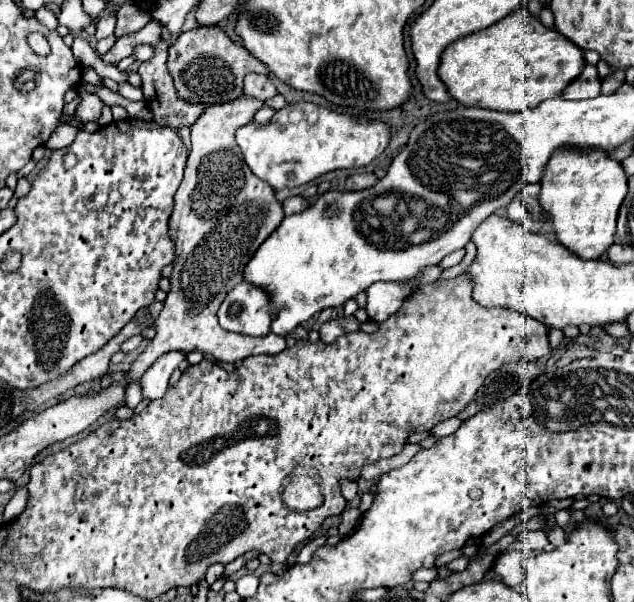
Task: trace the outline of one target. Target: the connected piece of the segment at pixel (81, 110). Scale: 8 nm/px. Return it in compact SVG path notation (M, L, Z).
M81 94L81 98L83 98L83 102L79 104L79 108L75 110L72 116L65 116L65 119L69 120L69 118L75 116L75 118L81 118L83 124L91 122L91 120L97 120L99 114L101 114L101 108L105 106L101 102L101 98L95 96L95 94Z

